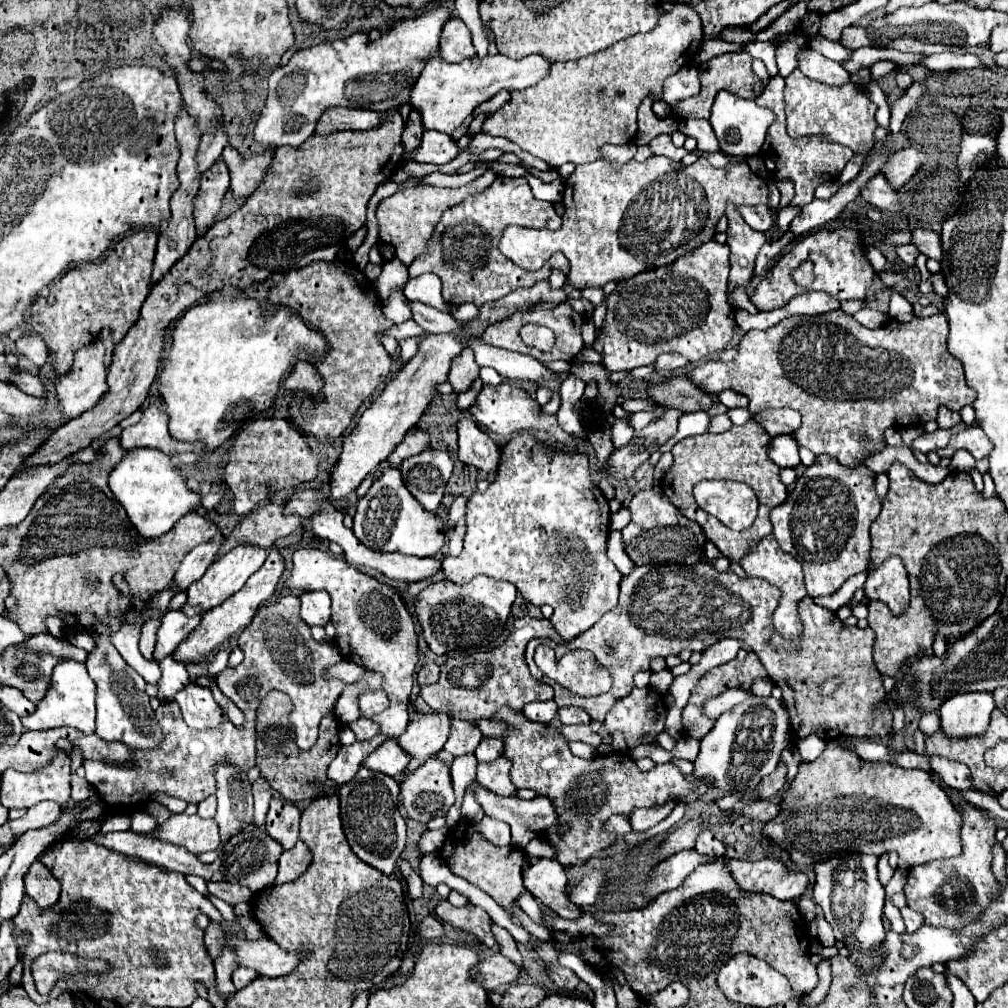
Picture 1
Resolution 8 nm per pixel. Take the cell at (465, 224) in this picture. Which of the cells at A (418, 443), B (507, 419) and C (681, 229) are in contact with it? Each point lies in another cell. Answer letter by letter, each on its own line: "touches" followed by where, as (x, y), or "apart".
A: apart
B: apart
C: touches (534, 229)

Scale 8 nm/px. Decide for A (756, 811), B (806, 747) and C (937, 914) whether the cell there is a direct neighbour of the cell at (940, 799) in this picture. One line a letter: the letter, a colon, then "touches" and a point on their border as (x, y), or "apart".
A: touches (777, 813)
B: touches (818, 756)
C: touches (960, 826)

